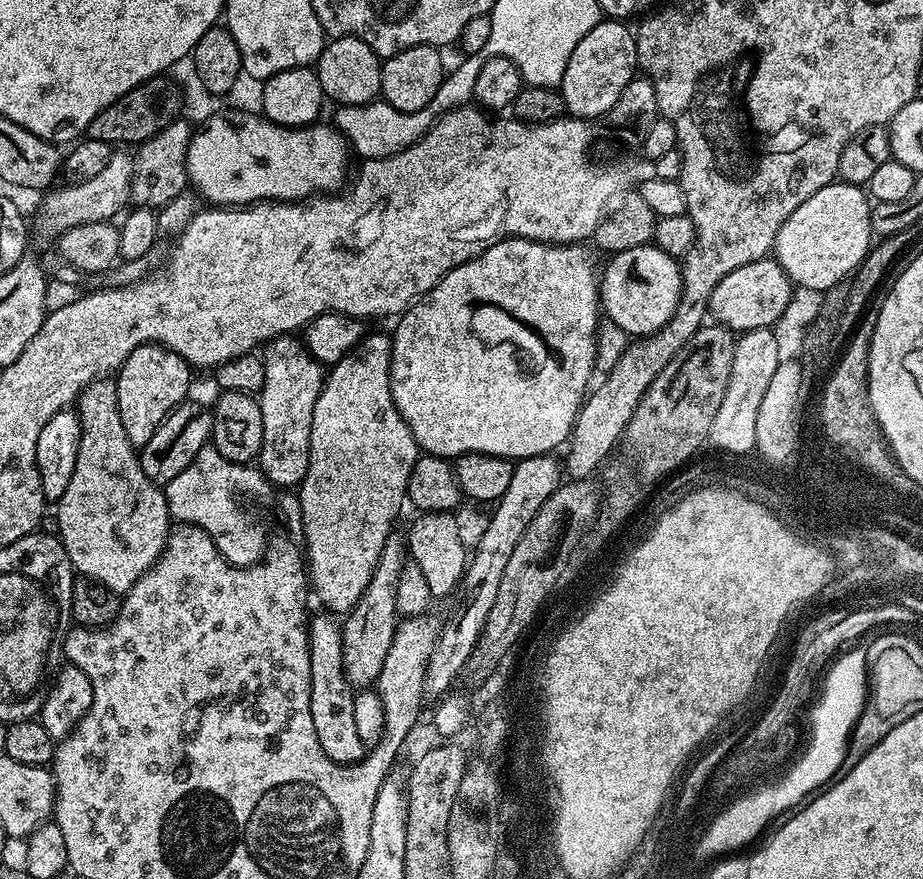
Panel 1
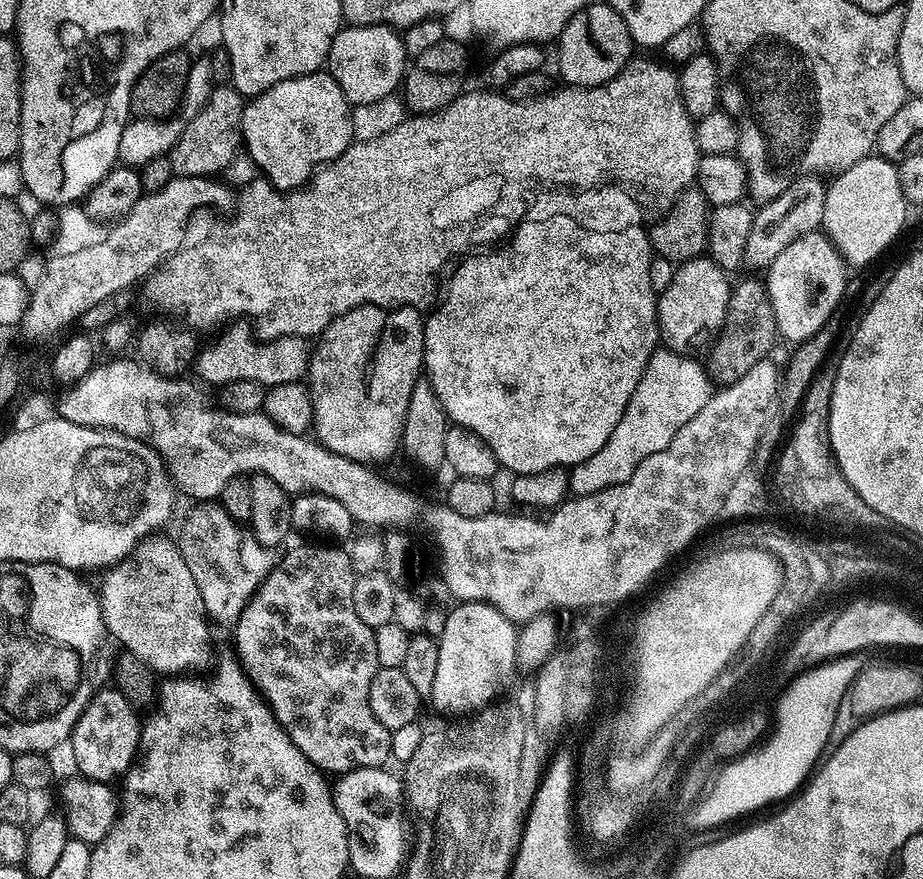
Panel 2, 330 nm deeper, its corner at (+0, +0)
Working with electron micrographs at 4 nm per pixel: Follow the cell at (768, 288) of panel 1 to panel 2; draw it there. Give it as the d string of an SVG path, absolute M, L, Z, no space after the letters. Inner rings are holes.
M817 230L790 242L766 270L768 297L774 306L776 330L791 342L809 340L833 319L836 307L848 288L849 265L823 231Z

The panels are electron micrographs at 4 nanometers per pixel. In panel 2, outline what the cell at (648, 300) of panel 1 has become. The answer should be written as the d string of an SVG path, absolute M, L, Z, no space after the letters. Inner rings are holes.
M707 255L679 265L672 281L659 293L656 317L660 323L660 339L663 347L683 356L695 357L709 347L724 329L728 303L732 293L729 273L714 263Z

